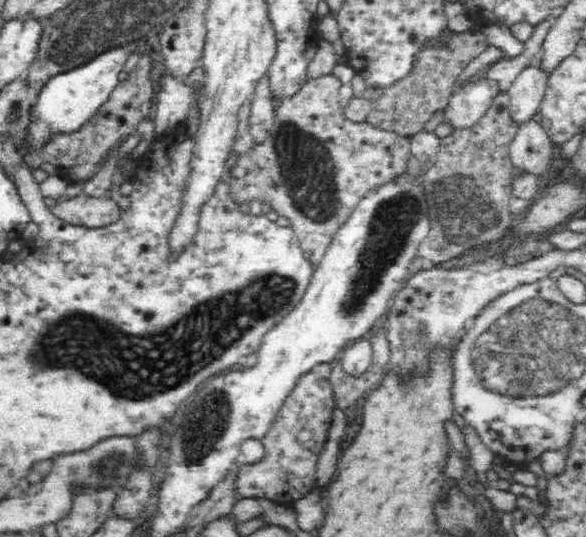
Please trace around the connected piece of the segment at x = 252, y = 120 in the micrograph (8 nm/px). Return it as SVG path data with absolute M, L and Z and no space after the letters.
M269 71L259 79L249 100L248 130L255 144L263 143L271 134L276 119L273 107L273 91L270 89Z

